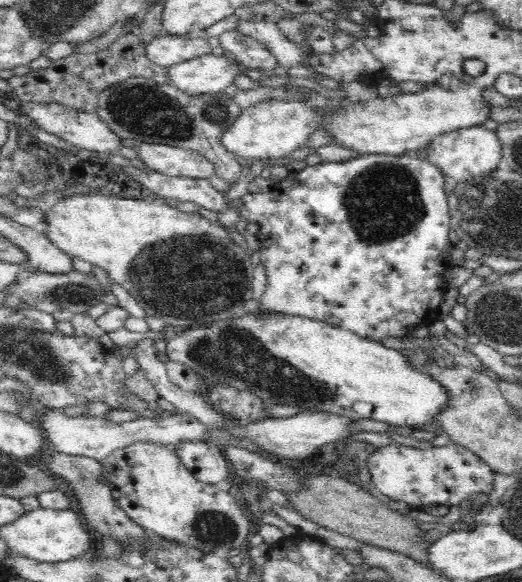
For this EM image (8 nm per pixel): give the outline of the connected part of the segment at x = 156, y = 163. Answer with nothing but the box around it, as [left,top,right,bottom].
[132,143,214,178]

